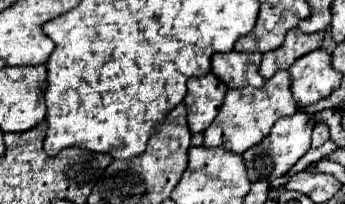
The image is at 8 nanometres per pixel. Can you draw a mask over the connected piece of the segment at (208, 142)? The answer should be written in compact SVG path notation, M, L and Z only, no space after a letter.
M279 70L275 72L263 88L235 88L235 90L227 90L223 106L217 114L217 118L211 122L211 126L203 132L203 146L205 148L225 148L233 154L243 154L245 150L249 150L251 146L259 144L269 130L273 128L273 124L283 118L283 116L291 116L297 112L297 104L293 104L291 100L293 96L289 94L289 72L287 70Z

